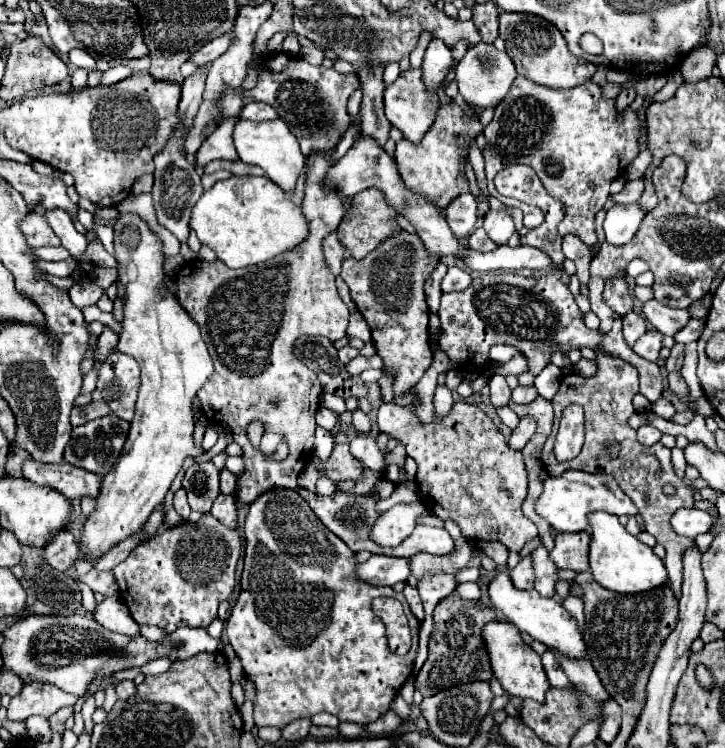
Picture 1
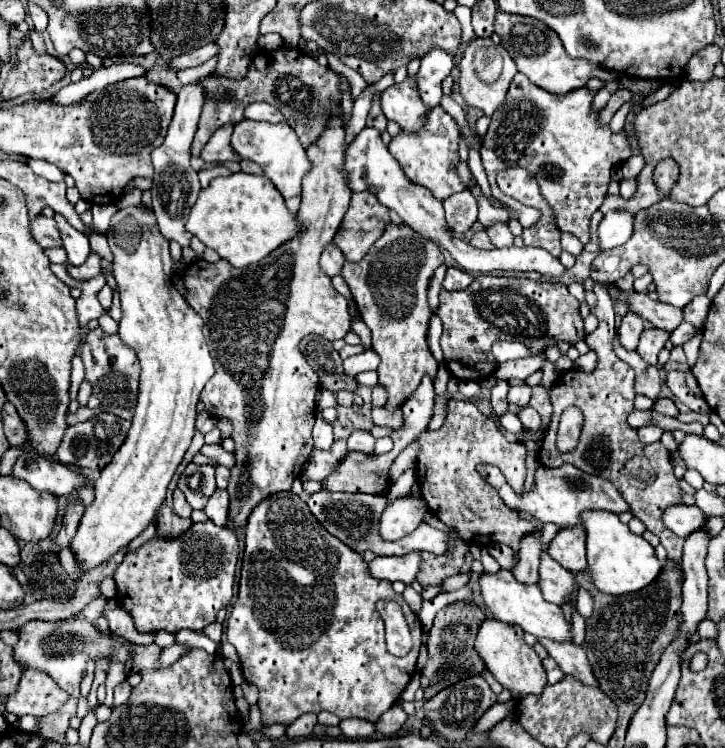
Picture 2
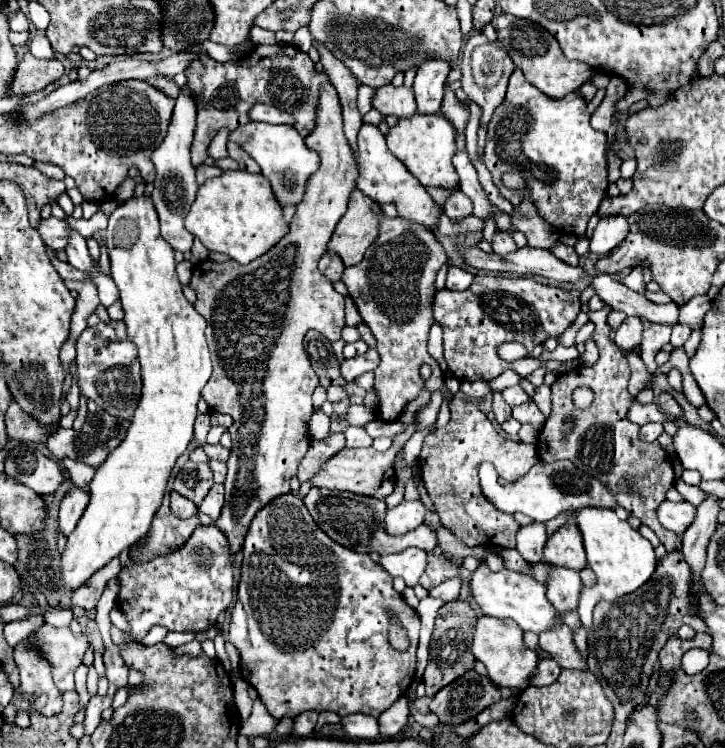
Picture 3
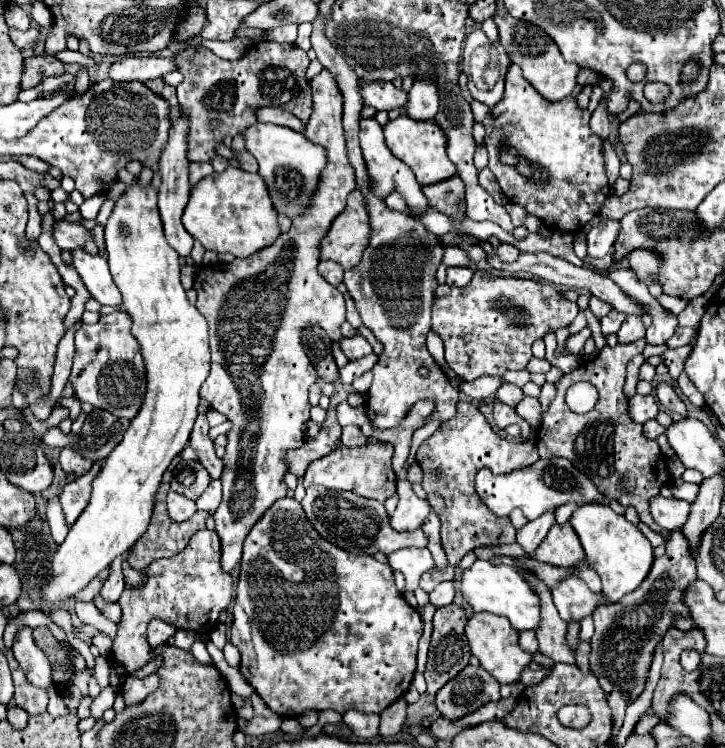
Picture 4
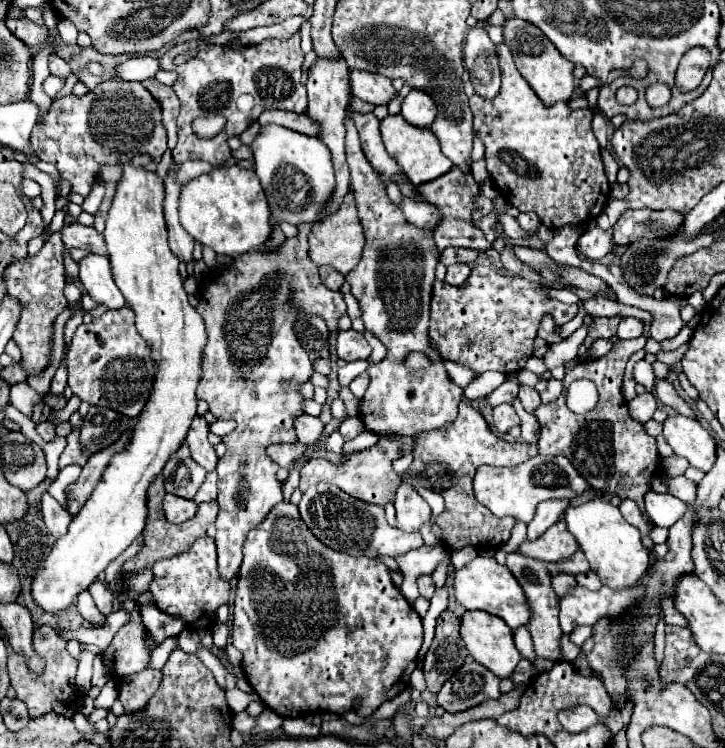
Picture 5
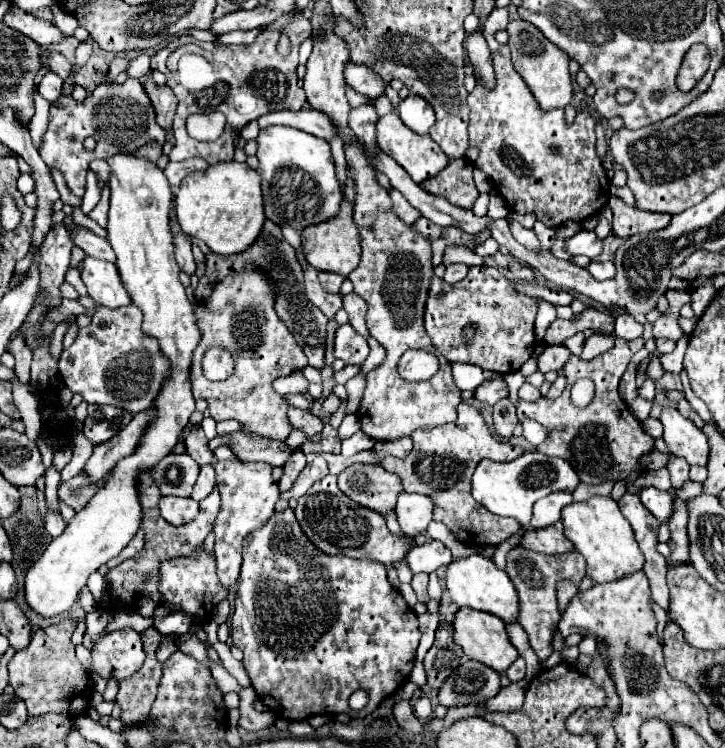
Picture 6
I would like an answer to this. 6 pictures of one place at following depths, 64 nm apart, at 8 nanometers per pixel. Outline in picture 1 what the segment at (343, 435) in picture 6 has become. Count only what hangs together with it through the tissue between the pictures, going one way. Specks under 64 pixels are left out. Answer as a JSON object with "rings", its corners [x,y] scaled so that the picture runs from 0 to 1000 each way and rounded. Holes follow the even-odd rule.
{"rings":[[[494,580],[494,583],[483,591],[483,604],[486,604],[488,612],[497,612],[505,623],[510,623],[510,628],[513,628],[513,623],[516,623],[516,628],[530,626],[530,623],[527,623],[527,620],[530,620],[527,604],[524,604],[519,588],[516,588],[513,583],[508,583],[508,580]]]}

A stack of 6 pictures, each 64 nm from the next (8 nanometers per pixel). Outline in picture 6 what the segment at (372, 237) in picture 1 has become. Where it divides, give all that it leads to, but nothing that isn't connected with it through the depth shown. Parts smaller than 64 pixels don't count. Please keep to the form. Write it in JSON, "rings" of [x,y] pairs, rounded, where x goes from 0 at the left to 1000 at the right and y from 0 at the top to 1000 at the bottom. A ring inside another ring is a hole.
{"rings":[[[480,267],[472,270],[463,291],[452,294],[450,299],[436,299],[430,305],[422,305],[414,310],[414,316],[425,353],[433,356],[439,364],[463,364],[480,369],[497,350],[497,316],[486,294],[486,273]]]}

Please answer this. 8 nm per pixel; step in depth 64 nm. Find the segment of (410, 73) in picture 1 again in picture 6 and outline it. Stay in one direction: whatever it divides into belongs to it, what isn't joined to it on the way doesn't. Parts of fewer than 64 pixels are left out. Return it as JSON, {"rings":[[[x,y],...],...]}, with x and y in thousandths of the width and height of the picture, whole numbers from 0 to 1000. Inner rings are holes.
{"rings":[[[480,83],[474,91],[474,104],[488,120],[494,120],[508,131],[521,131],[524,126],[530,126],[530,118],[532,118],[527,104],[519,102],[519,96],[513,96],[513,91],[502,86]]]}

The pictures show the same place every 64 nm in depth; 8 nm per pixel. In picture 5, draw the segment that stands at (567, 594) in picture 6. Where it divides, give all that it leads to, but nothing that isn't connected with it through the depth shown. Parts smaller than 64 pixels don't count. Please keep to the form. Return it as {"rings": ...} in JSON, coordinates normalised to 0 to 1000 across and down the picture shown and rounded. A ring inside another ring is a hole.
{"rings":[[[772,767],[772,770],[764,770],[761,773],[761,786],[770,797],[778,797],[783,789],[794,786],[794,773],[786,770],[786,767]]]}

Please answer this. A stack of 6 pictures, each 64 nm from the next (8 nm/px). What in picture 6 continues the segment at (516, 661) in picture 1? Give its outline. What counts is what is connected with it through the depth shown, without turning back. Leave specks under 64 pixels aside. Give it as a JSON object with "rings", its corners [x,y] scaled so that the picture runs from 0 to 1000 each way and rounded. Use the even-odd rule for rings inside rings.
{"rings":[[[634,813],[626,821],[623,840],[626,840],[626,856],[640,869],[640,874],[651,882],[659,882],[681,893],[684,898],[698,898],[698,893],[714,880],[714,869],[701,856],[695,832],[687,824],[679,824],[676,818],[662,818],[654,813]]]}

